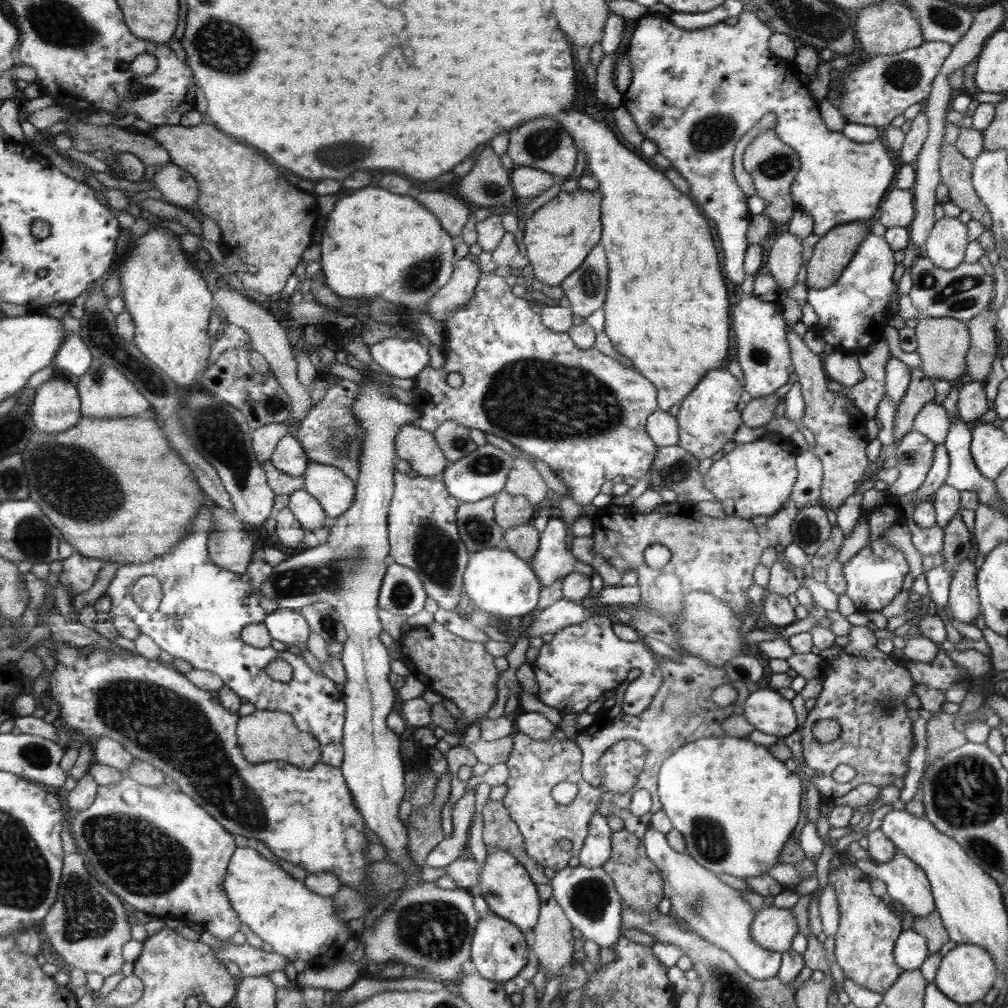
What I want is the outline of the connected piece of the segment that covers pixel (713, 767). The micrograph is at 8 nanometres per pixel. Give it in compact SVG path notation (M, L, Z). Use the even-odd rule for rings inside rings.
M722 736L722 738L704 738L704 740L696 740L696 742L692 742L692 744L686 744L678 748L667 760L664 760L659 771L657 782L657 792L661 810L669 817L672 827L682 833L687 848L686 852L688 852L687 854L692 856L698 864L701 864L704 868L716 874L731 874L738 878L766 874L768 869L778 863L778 857L782 854L782 849L786 846L786 841L792 836L792 832L794 832L799 821L801 812L800 802L802 802L803 794L802 782L799 776L790 772L780 760L776 760L776 758L766 750L766 747L755 744L754 741L750 741L748 738Z

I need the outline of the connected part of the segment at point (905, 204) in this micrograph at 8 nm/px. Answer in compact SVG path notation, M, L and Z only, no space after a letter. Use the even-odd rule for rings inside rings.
M893 186L880 203L878 222L886 228L908 227L915 215L914 195L911 190L902 190Z

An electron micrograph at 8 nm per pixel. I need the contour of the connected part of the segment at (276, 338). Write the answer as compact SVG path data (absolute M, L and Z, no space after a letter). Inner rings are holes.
M222 279L218 280L213 300L217 309L221 312L223 320L236 324L236 326L245 331L251 348L264 356L266 362L270 364L270 370L272 370L273 375L276 377L276 381L280 383L284 392L290 396L293 406L289 422L302 424L304 419L310 417L310 409L312 408L311 392L306 390L298 380L296 358L291 343L288 341L288 336L286 336L286 332L280 325L279 320L276 320L272 314L265 312L258 302L251 300L243 293L228 288L226 282Z

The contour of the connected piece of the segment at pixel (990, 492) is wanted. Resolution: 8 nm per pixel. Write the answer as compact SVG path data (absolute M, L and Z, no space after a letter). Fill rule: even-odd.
M954 416L949 424L948 434L944 439L944 446L949 454L949 473L943 485L952 486L959 491L974 491L979 503L996 509L1002 494L996 490L992 480L982 476L976 466L970 452L972 431L960 416Z

